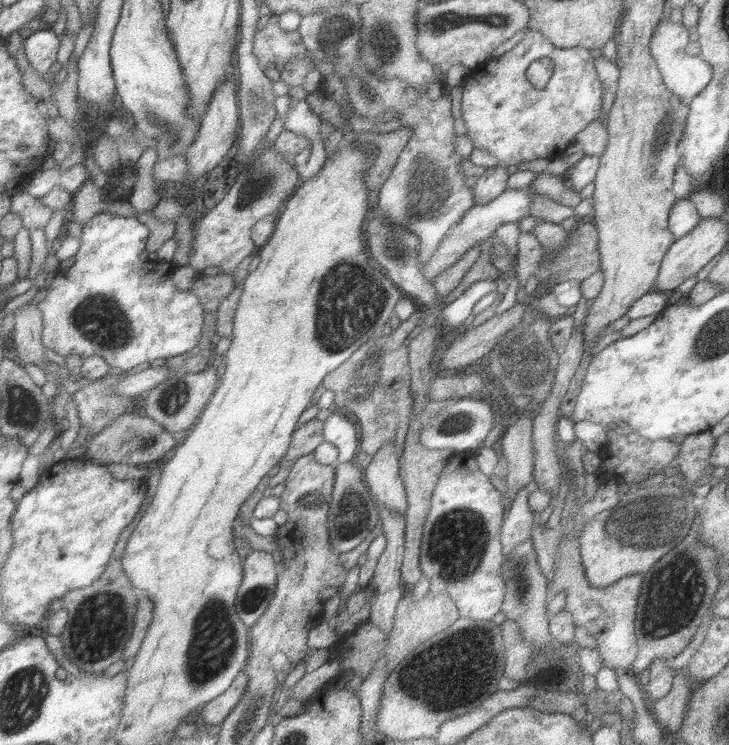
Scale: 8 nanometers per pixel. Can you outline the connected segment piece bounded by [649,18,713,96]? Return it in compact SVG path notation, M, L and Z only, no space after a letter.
M661 18L651 34L651 40L649 40L649 52L651 52L651 58L657 62L657 68L663 76L663 82L665 86L673 92L673 94L685 94L685 96L695 96L699 94L709 82L711 82L711 76L713 76L713 70L707 62L699 60L697 56L687 56L685 48L687 48L689 42L689 30L683 26L683 24L675 24L671 20L665 20Z

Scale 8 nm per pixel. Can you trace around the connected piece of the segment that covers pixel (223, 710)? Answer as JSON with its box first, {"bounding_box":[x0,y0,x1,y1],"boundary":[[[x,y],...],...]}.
{"bounding_box":[201,672,249,726],"boundary":[[[241,672],[239,680],[235,680],[235,684],[223,696],[219,696],[217,700],[211,700],[211,704],[205,706],[205,710],[201,714],[201,722],[209,724],[209,726],[223,726],[223,722],[241,704],[247,688],[249,688],[249,678],[245,672]]]}

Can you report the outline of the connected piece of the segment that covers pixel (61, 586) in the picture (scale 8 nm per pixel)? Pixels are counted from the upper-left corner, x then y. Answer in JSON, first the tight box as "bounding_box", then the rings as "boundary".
{"bounding_box":[1,458,147,632],"boundary":[[[63,458],[59,464],[45,470],[39,486],[21,498],[19,510],[13,516],[15,550],[11,552],[11,560],[7,560],[7,568],[3,570],[1,578],[3,600],[7,604],[7,616],[3,620],[7,620],[13,628],[39,632],[47,624],[51,614],[49,606],[53,600],[63,600],[75,590],[97,584],[97,580],[109,568],[119,536],[137,518],[143,502],[147,502],[147,490],[147,478],[121,482],[111,474],[111,470],[105,468],[103,462],[89,458],[85,462]]]}

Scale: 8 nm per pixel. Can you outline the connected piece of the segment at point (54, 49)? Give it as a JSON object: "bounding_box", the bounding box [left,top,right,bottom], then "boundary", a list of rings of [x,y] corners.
{"bounding_box":[25,30,61,76],"boundary":[[[39,30],[25,40],[25,54],[29,64],[43,76],[57,62],[61,38],[53,30]]]}

